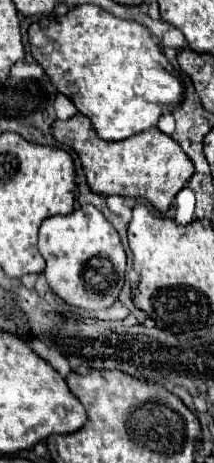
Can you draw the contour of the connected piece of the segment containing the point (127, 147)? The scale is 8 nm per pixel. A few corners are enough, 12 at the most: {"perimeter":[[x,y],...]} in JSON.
{"perimeter":[[85,115],[55,121],[93,193],[161,213],[193,175],[157,127],[109,143]]}

